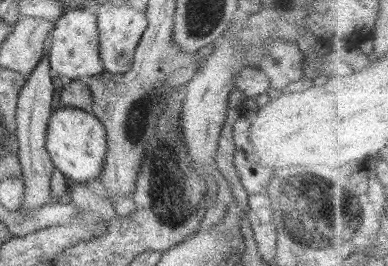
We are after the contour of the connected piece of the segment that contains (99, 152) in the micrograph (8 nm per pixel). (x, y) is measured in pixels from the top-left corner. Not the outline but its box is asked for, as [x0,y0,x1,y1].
[45,106,107,184]

